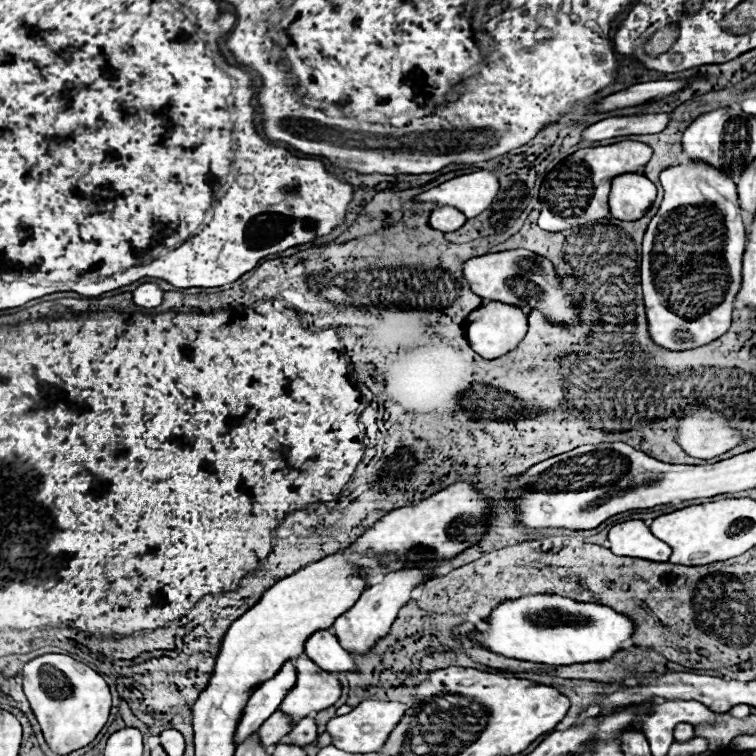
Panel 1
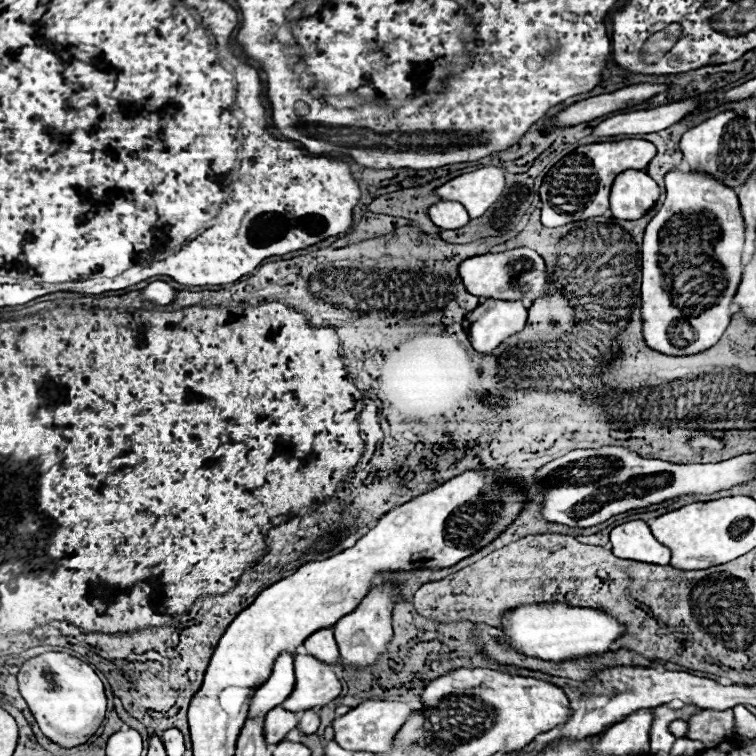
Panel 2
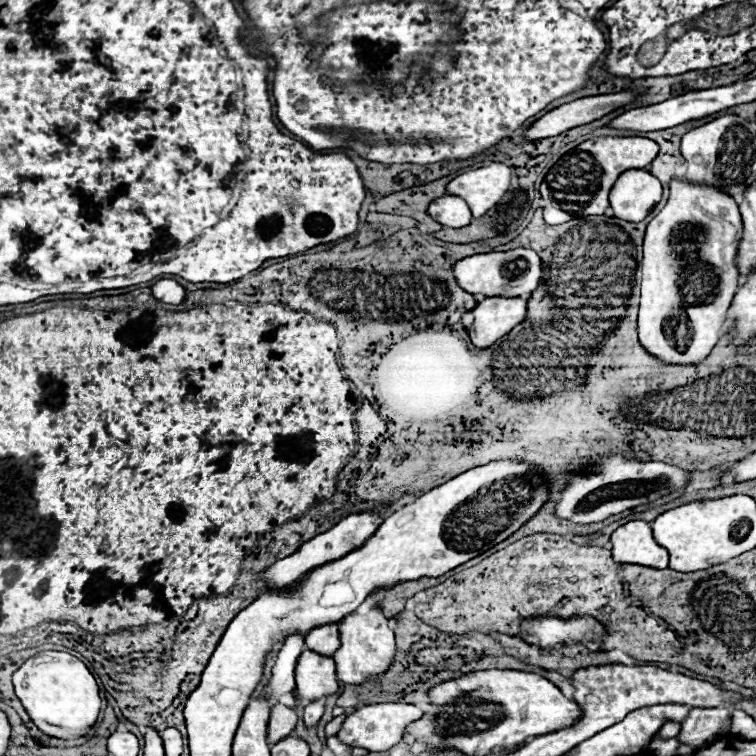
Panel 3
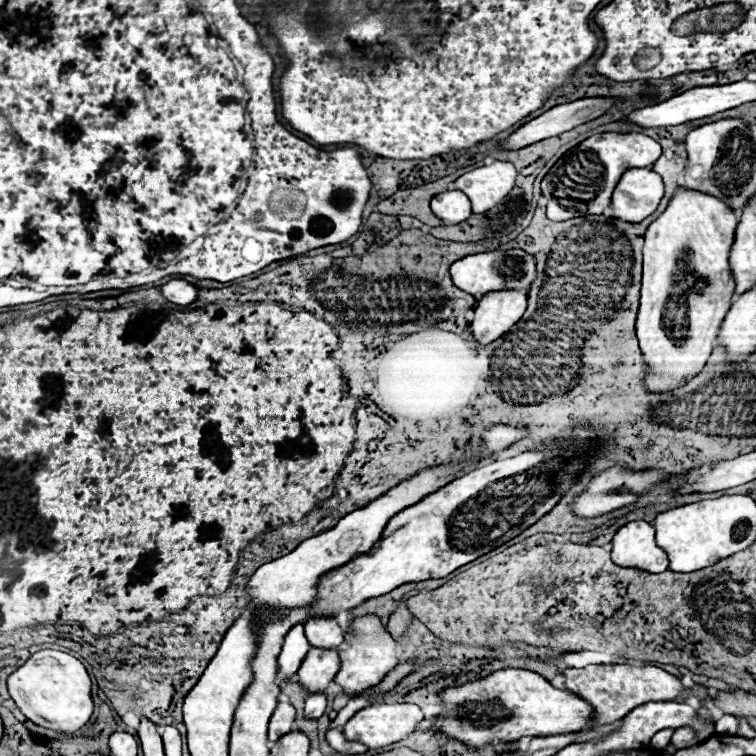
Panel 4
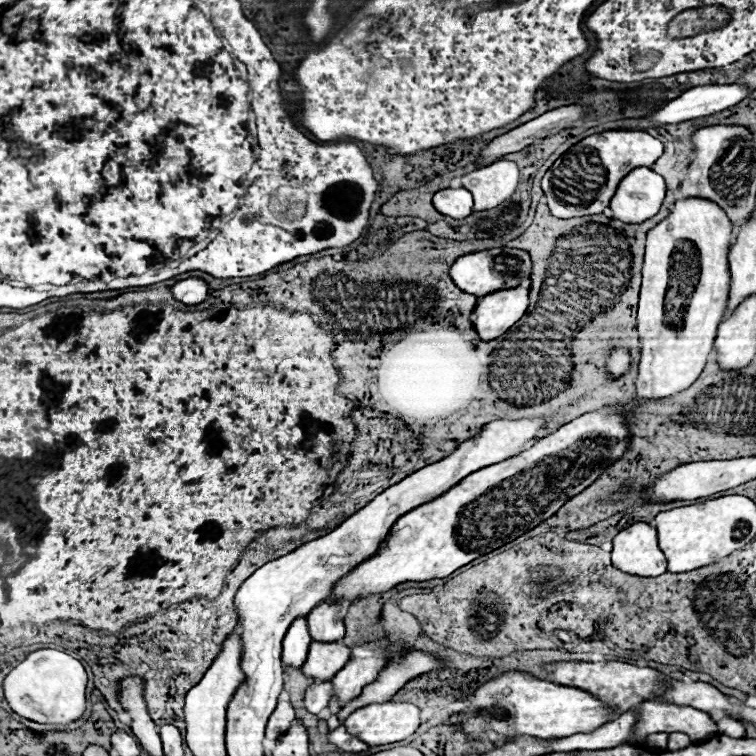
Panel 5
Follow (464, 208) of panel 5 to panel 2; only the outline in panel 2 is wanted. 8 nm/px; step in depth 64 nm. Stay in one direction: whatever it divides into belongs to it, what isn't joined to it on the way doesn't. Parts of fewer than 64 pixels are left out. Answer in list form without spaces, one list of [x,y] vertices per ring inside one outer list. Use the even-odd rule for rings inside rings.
[[[440,200],[438,204],[434,204],[430,208],[428,214],[430,214],[430,220],[442,230],[456,230],[456,228],[462,228],[464,224],[470,222],[470,216],[460,202]]]

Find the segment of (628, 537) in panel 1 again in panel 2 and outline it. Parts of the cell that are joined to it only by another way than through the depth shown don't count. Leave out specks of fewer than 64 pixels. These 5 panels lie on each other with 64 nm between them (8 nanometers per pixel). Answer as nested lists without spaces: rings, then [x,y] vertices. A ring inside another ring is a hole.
[[[632,520],[612,528],[610,542],[614,556],[624,560],[648,564],[668,564],[670,560],[668,548],[664,548],[664,544],[652,536],[650,526],[644,520]]]

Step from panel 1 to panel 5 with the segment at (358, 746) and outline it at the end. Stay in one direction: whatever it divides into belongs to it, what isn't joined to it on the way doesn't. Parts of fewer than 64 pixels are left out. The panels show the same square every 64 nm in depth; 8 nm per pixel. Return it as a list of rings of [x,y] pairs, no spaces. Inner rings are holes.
[[[408,702],[368,704],[352,712],[344,726],[352,736],[360,738],[368,746],[390,744],[404,740],[418,730],[420,708]]]

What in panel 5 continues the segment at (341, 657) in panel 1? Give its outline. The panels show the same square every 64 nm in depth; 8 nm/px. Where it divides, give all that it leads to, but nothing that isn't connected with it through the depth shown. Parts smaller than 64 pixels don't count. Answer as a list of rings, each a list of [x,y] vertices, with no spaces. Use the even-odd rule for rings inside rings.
[[[318,604],[308,614],[308,630],[314,642],[340,642],[344,638],[344,622],[340,620],[338,612],[344,604]]]

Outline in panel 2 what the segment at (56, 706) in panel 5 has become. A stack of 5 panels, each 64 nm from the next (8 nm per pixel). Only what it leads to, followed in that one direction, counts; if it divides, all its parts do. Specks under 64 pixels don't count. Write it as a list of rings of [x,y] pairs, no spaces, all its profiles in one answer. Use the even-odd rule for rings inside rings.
[[[44,652],[26,660],[18,672],[20,694],[46,738],[62,748],[86,744],[100,728],[108,698],[98,674],[82,660],[64,652]]]

